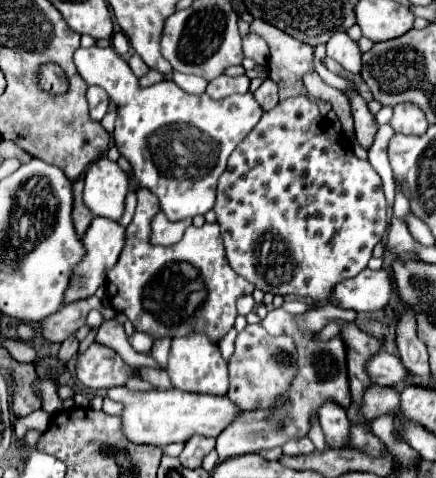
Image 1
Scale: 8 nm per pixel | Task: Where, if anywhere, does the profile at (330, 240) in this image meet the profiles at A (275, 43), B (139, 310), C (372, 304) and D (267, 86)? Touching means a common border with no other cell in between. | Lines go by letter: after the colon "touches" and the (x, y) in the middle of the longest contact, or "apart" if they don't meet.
A: touches (293, 96)
B: touches (228, 261)
C: touches (343, 280)
D: touches (273, 106)

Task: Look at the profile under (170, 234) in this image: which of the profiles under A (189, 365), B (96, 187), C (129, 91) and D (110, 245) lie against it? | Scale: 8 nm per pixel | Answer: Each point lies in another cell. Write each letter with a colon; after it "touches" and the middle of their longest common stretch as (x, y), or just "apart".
A: apart
B: apart
C: touches (171, 220)
D: apart

